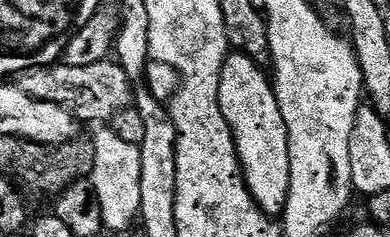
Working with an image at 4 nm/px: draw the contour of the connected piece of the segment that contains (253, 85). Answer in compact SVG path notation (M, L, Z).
M227 55L224 69L220 73L218 100L220 113L224 113L224 121L228 121L234 138L246 187L264 214L278 217L286 208L290 188L288 129L284 125L280 105L274 96L271 76L262 71L265 70L246 55Z

